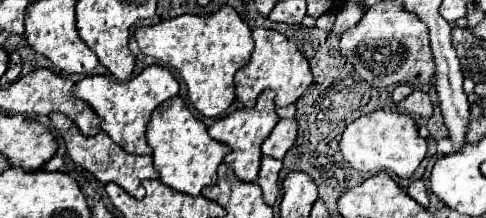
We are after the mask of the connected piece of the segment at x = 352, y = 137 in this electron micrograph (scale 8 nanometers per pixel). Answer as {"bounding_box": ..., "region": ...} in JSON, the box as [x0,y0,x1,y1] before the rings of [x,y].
{"bounding_box":[339,110,427,178],"region":[[[377,110],[353,120],[343,130],[339,148],[343,152],[343,158],[355,170],[361,170],[361,172],[391,170],[401,178],[409,178],[427,154],[427,140],[417,134],[417,124],[411,116],[405,116],[401,112]]]}

